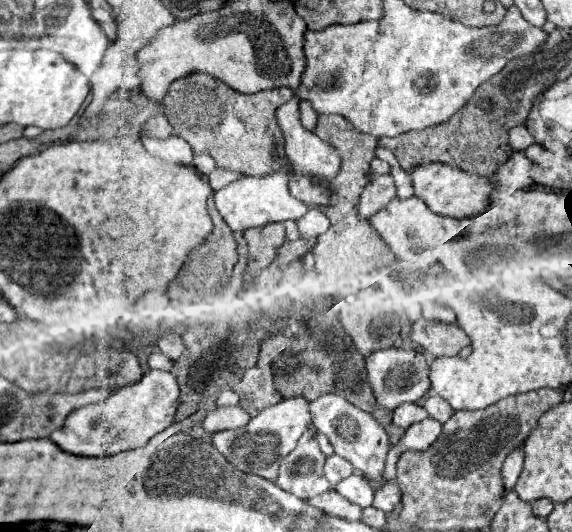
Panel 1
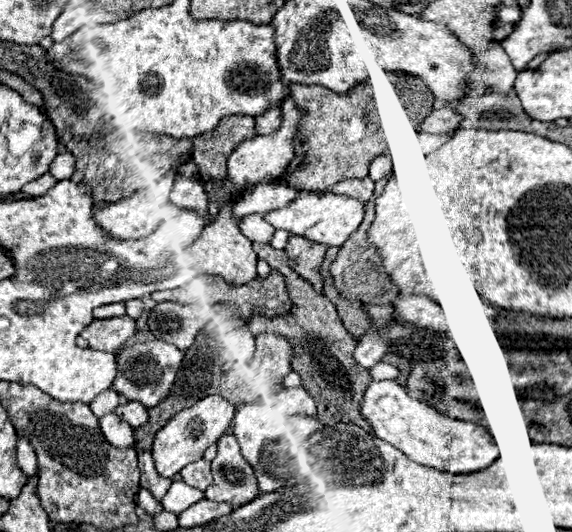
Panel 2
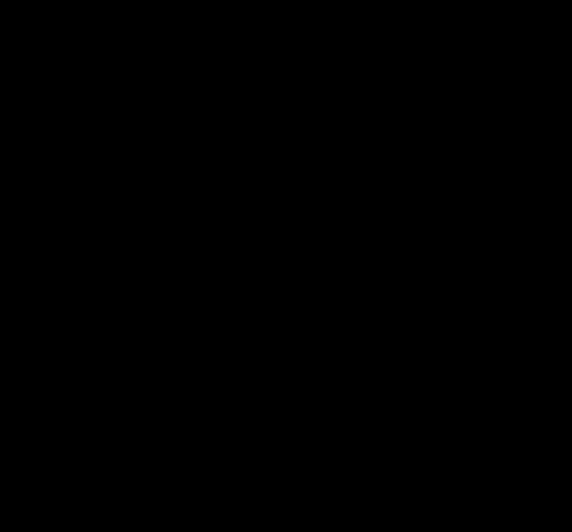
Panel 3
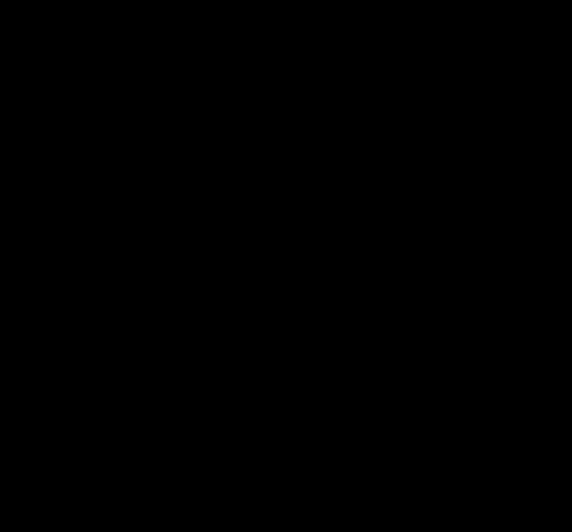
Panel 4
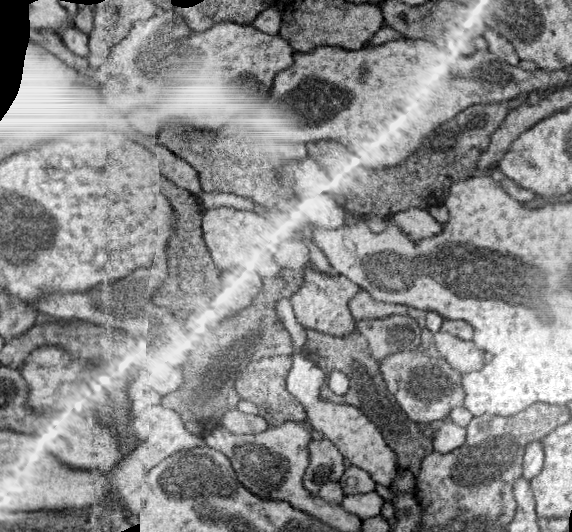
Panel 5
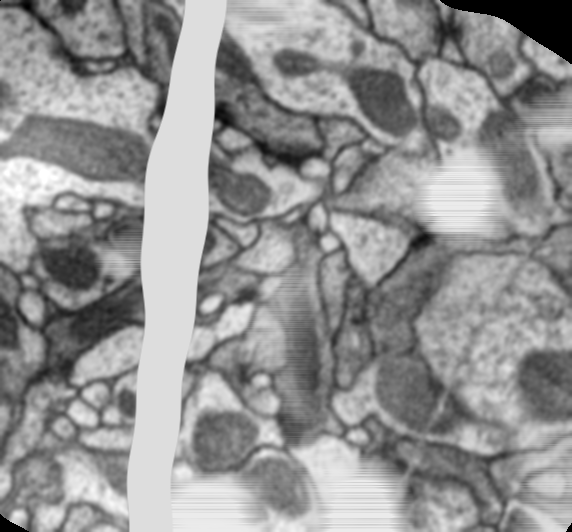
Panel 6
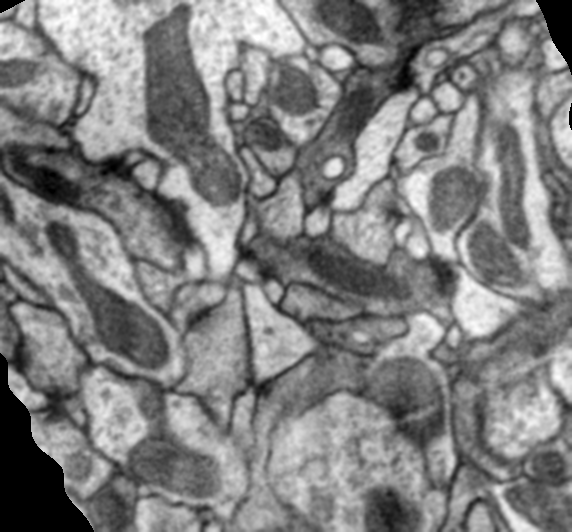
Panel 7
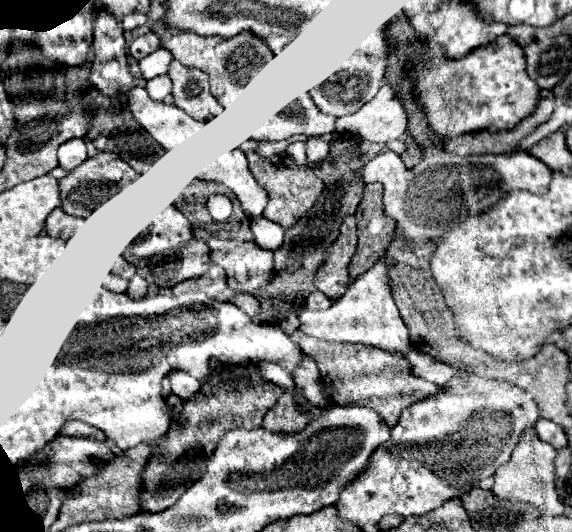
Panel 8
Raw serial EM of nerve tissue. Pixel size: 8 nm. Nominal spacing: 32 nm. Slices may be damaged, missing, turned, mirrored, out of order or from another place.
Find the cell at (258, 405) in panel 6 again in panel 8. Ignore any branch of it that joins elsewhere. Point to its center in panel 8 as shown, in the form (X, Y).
(317, 150)

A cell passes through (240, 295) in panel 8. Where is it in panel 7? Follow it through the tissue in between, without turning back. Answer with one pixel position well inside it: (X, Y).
(251, 231)

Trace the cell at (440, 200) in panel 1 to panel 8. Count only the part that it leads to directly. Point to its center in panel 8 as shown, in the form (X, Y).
(183, 385)

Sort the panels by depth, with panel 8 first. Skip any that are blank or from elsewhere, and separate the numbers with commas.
8, 7, 6, 5, 2, 1

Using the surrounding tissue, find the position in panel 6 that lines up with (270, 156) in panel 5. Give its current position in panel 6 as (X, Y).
(388, 162)

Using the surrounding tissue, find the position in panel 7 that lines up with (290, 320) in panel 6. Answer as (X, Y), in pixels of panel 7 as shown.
(346, 259)

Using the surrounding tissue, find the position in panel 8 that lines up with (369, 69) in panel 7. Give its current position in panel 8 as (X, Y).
(94, 127)

